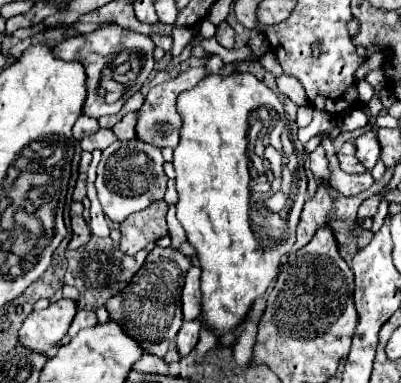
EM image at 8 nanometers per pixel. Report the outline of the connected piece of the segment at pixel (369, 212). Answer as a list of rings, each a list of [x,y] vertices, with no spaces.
[[[372,195],[370,199],[366,199],[358,209],[358,219],[366,219],[366,217],[374,219],[374,215],[378,211],[378,203],[380,203],[380,195]]]

